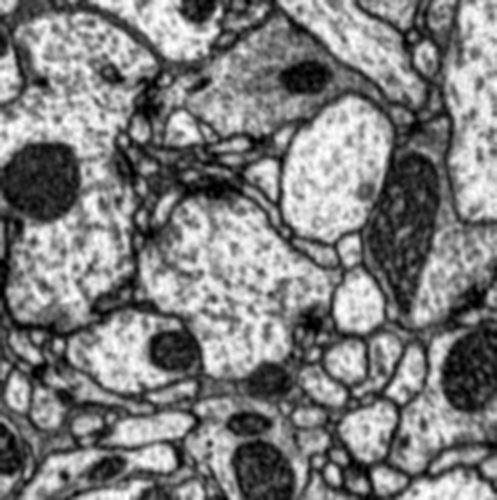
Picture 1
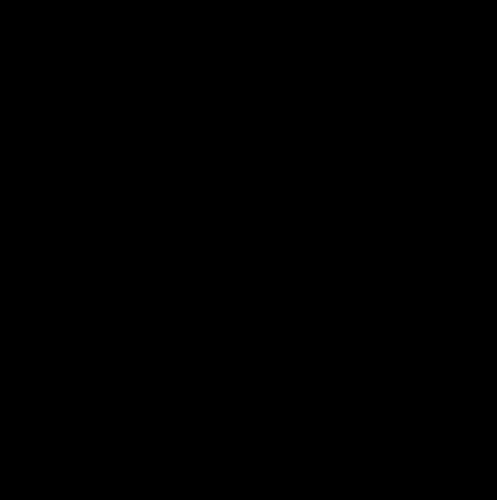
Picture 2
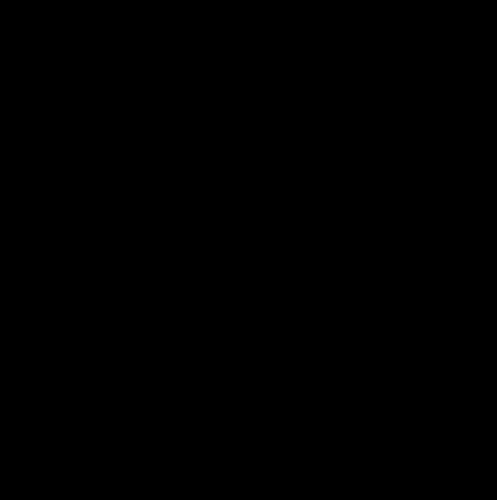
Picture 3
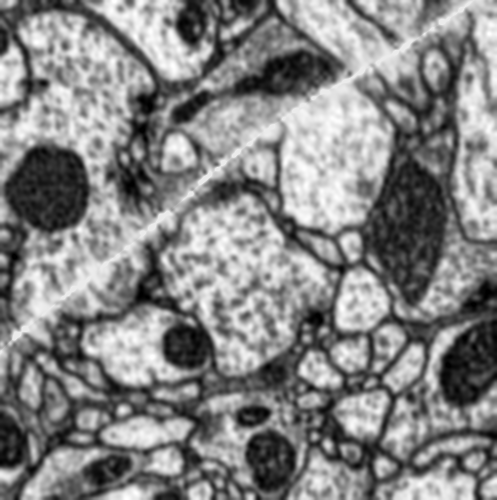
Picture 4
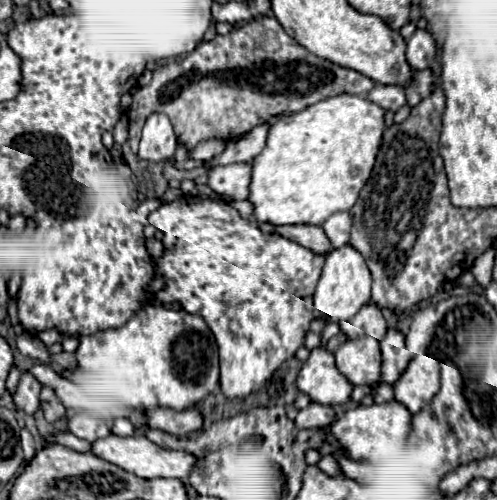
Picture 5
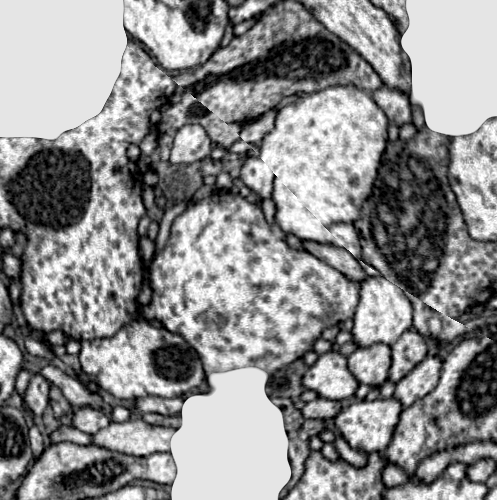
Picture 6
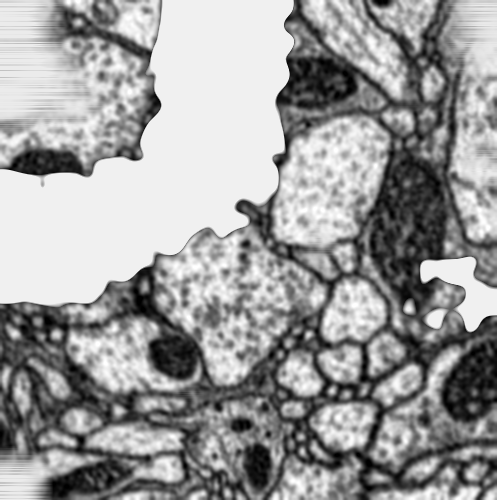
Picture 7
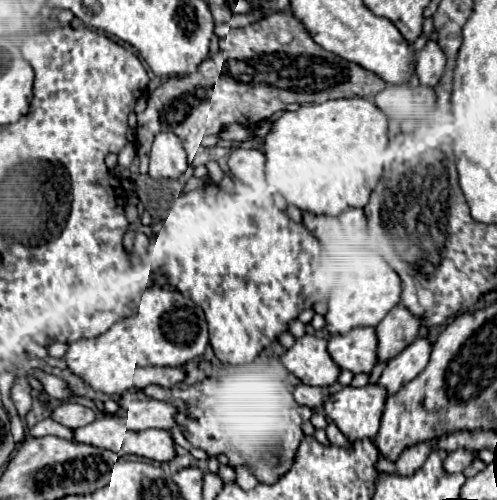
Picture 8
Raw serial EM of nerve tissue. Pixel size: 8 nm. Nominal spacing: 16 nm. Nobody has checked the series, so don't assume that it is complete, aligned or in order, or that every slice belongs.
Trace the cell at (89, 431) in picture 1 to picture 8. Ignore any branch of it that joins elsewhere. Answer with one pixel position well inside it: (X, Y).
(73, 416)

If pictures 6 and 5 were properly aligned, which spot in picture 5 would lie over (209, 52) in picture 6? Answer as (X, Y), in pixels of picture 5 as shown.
(195, 41)

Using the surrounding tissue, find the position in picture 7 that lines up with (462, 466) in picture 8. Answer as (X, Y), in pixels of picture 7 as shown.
(479, 477)

